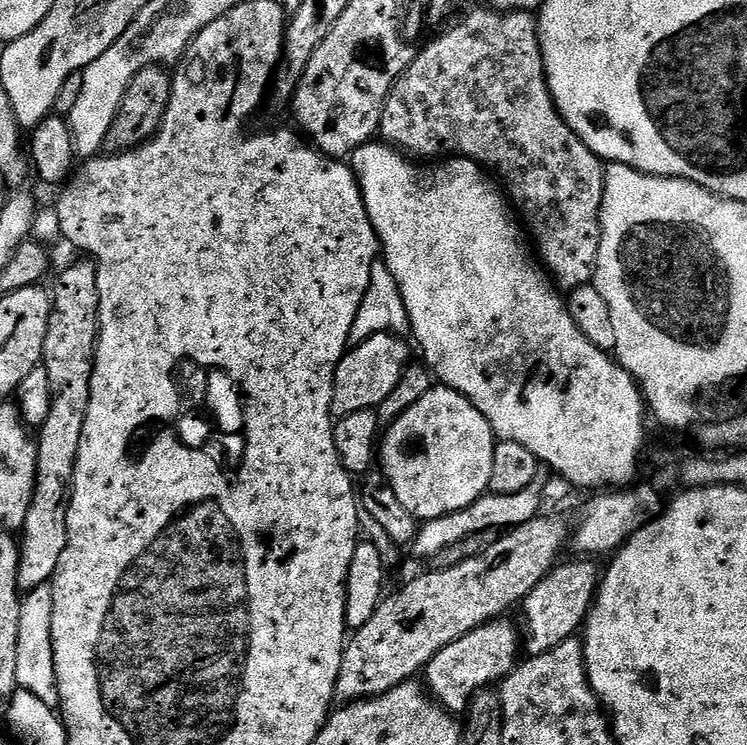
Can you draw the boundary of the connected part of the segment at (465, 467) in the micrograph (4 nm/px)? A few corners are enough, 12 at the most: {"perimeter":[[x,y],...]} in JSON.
{"perimeter":[[433,386],[387,425],[378,464],[423,522],[489,491],[490,422]]}

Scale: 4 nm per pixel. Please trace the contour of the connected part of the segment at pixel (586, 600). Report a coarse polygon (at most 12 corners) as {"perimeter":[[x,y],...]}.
{"perimeter":[[597,561],[557,563],[522,601],[528,656],[583,629]]}

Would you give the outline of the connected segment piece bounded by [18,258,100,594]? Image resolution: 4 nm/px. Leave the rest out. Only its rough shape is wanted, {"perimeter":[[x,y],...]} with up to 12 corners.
{"perimeter":[[96,265],[51,285],[50,414],[19,537],[21,593],[66,550],[100,326]]}

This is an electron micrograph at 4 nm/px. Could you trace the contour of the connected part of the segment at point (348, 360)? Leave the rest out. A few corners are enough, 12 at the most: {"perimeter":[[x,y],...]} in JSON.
{"perimeter":[[407,339],[349,347],[332,414],[379,409],[409,366]]}

